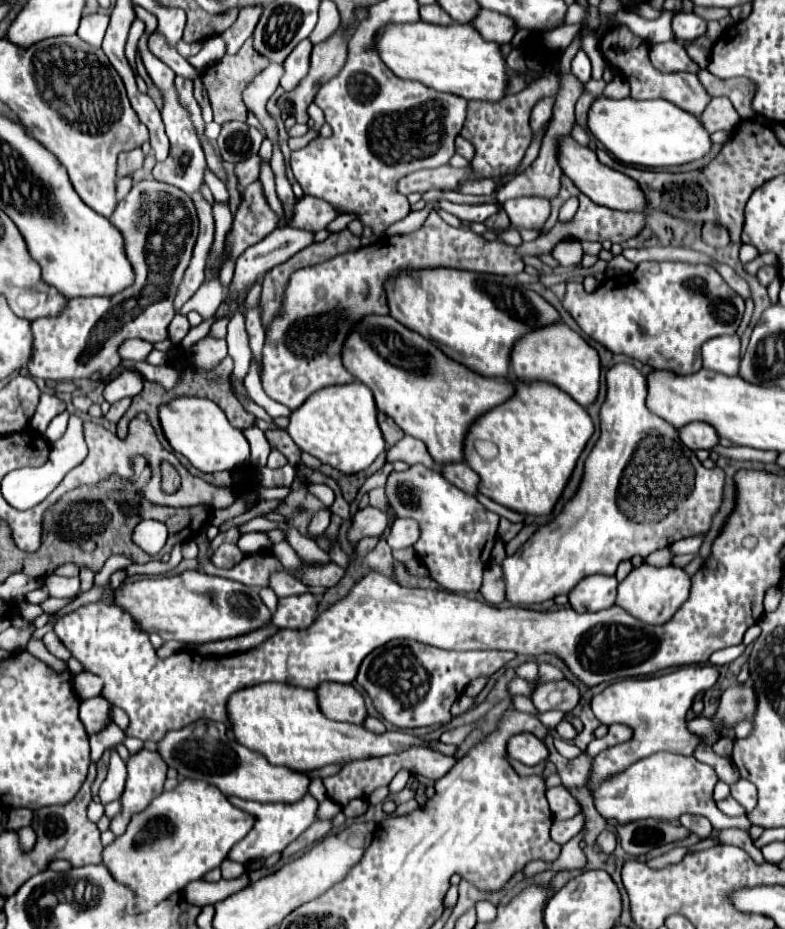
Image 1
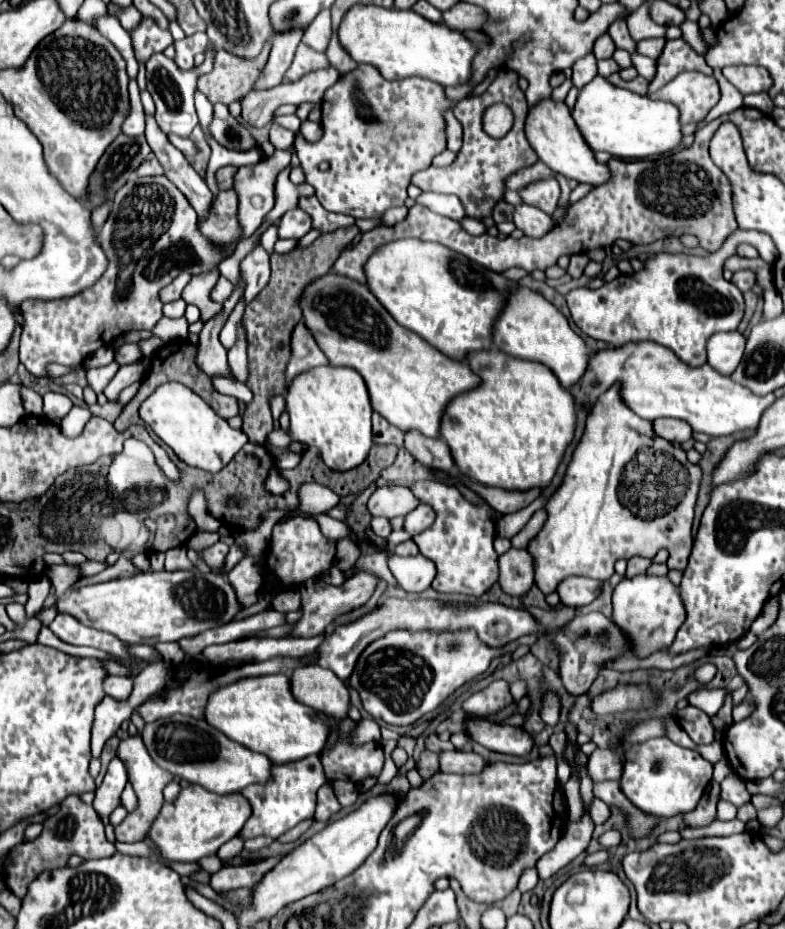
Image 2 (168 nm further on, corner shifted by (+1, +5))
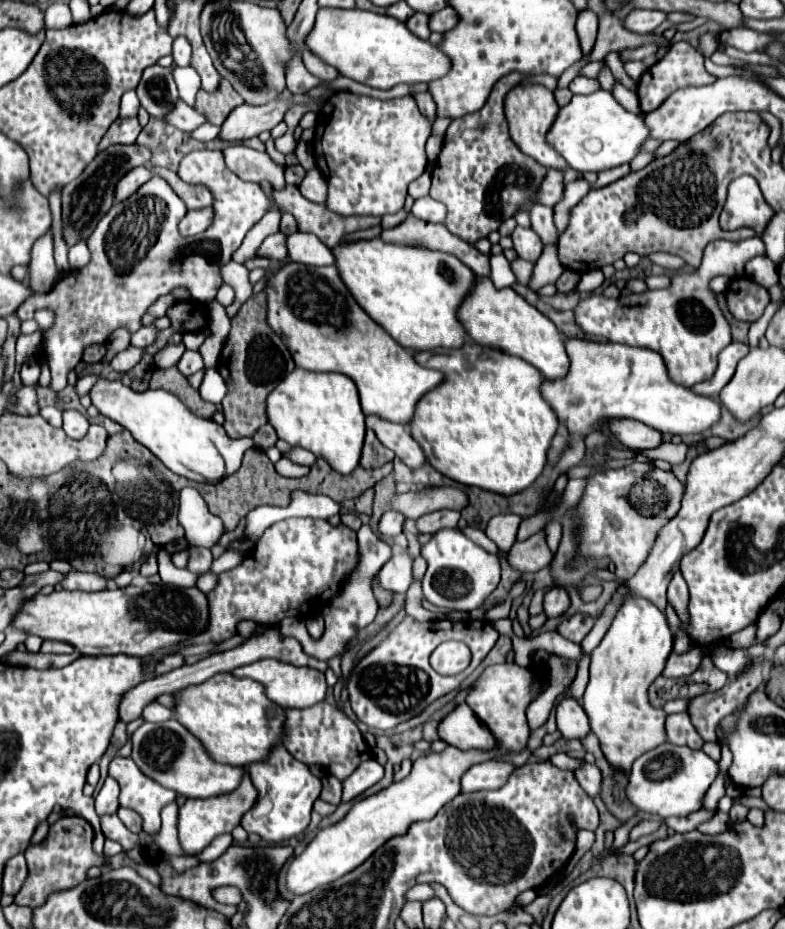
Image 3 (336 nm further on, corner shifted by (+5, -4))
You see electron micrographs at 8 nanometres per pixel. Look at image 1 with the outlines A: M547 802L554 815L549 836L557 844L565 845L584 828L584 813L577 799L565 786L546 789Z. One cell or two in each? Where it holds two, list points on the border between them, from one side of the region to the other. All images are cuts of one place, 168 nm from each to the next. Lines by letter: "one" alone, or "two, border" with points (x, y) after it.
A: two, border (581, 812), (571, 818), (554, 819)

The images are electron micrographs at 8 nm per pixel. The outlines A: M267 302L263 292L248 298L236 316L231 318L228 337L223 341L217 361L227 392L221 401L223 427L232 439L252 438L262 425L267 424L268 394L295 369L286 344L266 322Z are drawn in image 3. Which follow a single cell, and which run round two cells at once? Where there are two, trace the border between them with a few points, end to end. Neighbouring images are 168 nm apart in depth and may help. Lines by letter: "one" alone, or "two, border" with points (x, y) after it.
A: one

